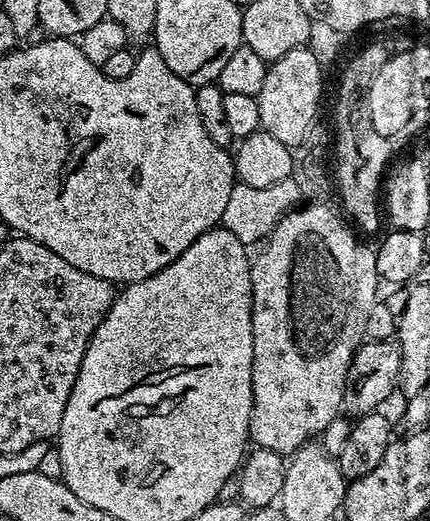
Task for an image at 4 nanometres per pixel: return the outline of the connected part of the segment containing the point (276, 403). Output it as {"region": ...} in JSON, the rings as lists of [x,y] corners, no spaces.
{"region":[[[304,204],[288,211],[268,235],[267,249],[252,263],[254,368],[248,436],[257,447],[283,456],[291,456],[299,446],[323,434],[326,424],[341,413],[346,372],[354,352],[365,341],[366,316],[378,301],[376,289],[382,286],[376,274],[375,249],[363,246],[356,239],[357,231],[330,207]]]}

